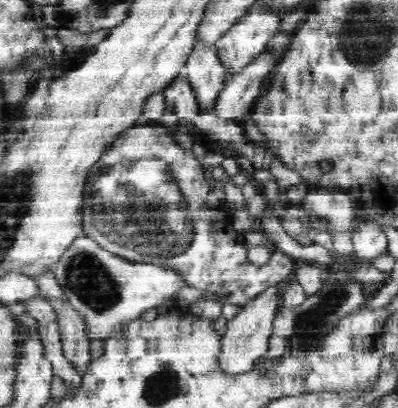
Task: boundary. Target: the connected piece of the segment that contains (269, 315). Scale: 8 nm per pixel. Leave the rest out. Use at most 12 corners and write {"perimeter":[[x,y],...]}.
{"perimeter":[[284,282],[227,321],[222,370],[247,372],[265,356]]}

